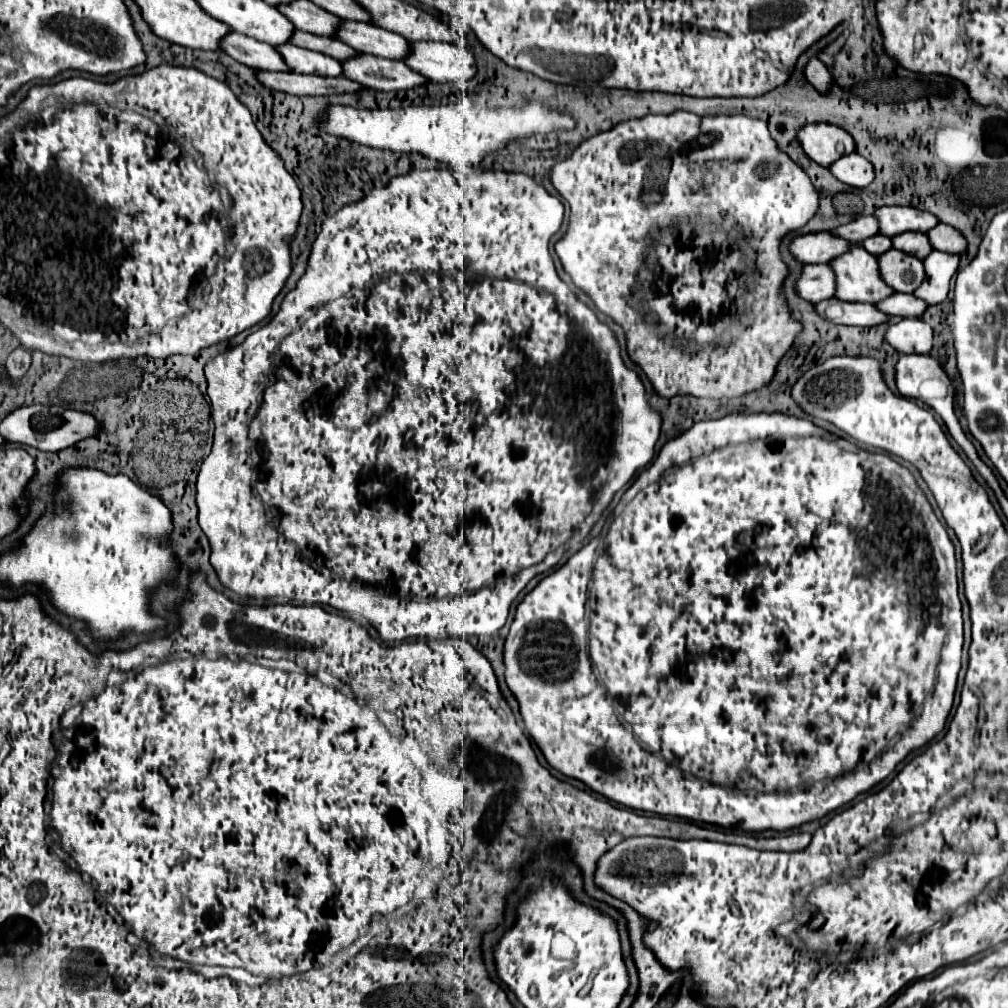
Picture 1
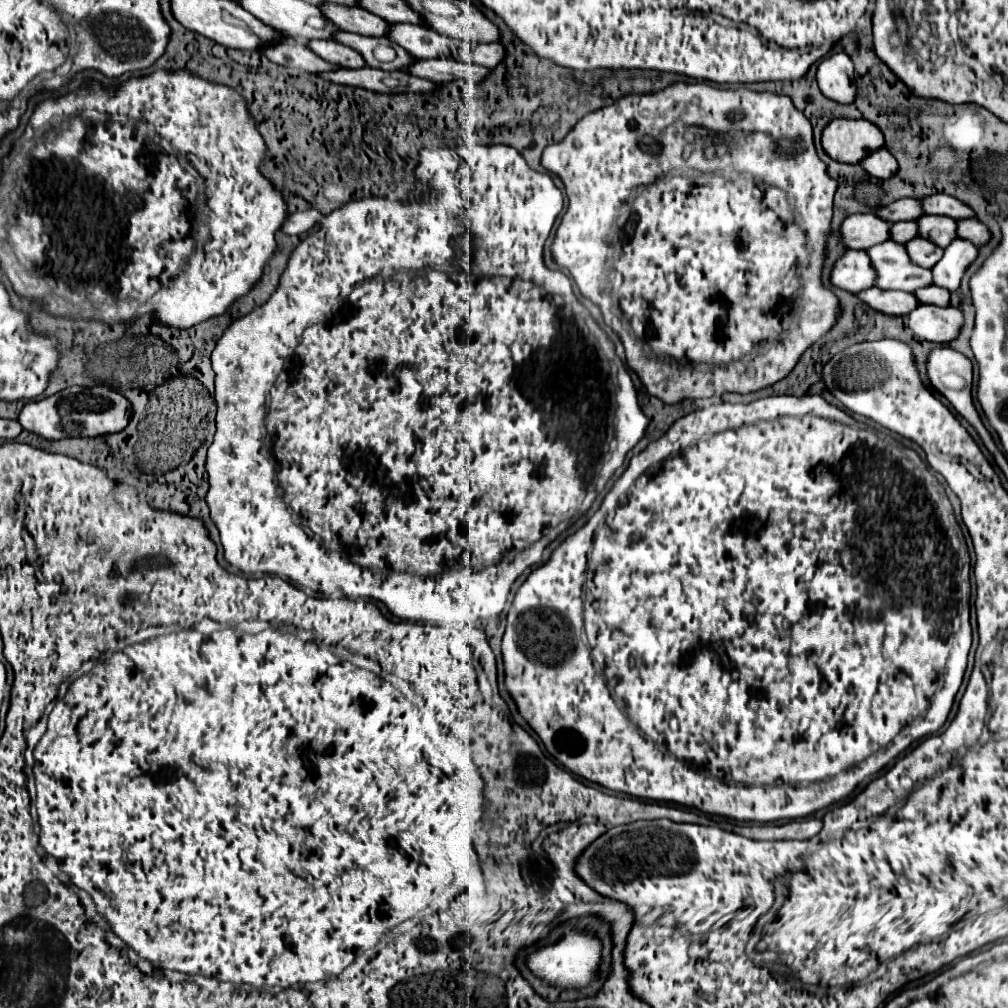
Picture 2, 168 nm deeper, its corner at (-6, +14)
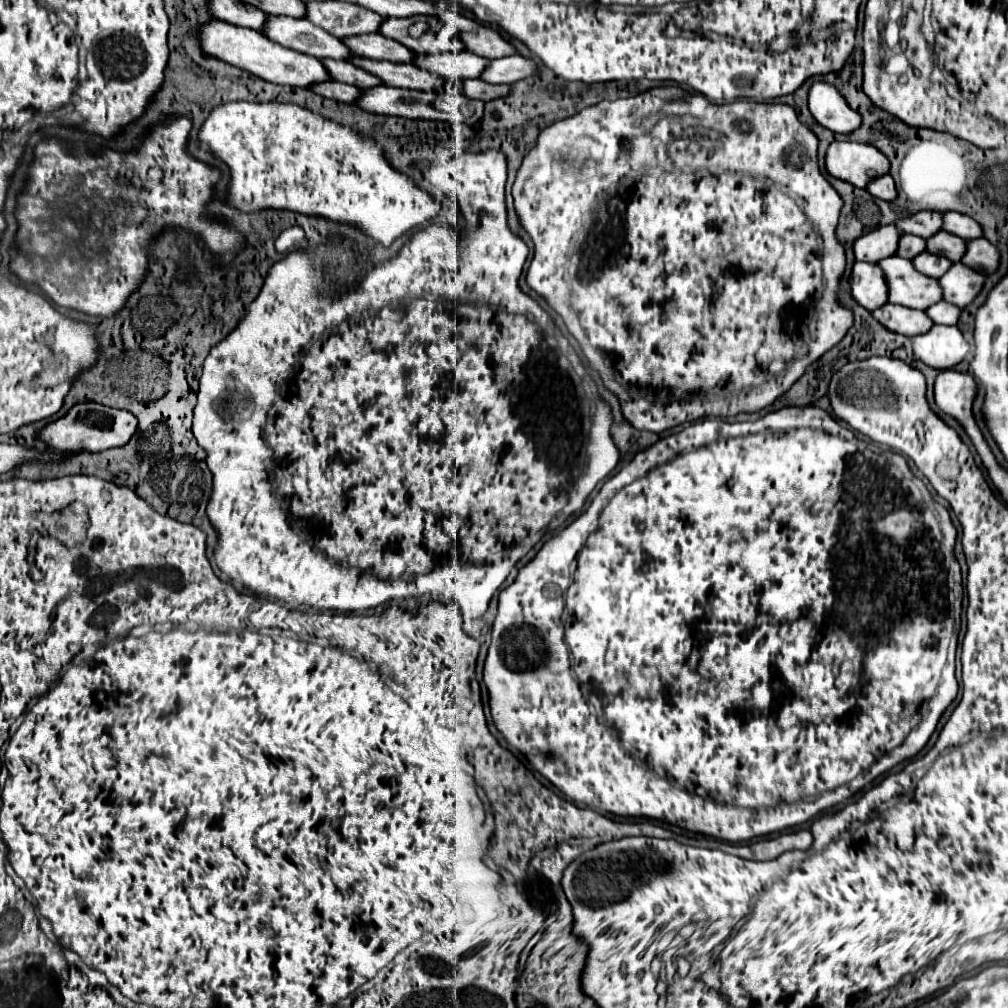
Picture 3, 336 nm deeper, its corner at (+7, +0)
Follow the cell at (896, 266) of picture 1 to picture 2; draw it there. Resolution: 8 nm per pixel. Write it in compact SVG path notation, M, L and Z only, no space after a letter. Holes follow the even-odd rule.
M916 238L916 240L910 240L906 244L908 248L908 254L912 256L912 262L920 264L922 268L932 268L942 256L944 256L944 248L932 244L930 240L926 238Z

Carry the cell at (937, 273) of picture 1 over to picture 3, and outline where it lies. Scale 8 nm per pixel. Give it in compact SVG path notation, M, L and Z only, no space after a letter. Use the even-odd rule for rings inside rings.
M953 262L951 270L947 270L947 274L943 274L943 278L937 278L941 290L943 290L943 300L951 302L959 308L967 306L973 302L973 298L977 296L977 292L983 286L985 276L963 266L961 262Z

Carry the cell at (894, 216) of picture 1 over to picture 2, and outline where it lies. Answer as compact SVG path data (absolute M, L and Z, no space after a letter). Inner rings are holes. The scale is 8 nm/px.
M932 194L922 200L922 206L926 214L940 214L940 216L948 216L954 220L966 220L966 218L976 216L968 204L948 194Z

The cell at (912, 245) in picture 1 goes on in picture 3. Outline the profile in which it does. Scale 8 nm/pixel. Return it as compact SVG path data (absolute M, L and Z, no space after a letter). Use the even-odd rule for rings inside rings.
M941 230L941 232L933 234L931 238L927 238L927 252L943 254L947 260L957 262L957 260L961 260L961 256L965 252L965 244L967 242L963 238Z

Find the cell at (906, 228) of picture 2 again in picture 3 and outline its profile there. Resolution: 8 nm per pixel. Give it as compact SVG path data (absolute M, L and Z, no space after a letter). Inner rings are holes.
M903 234L903 236L899 238L897 256L901 256L901 258L915 258L915 256L921 254L923 250L925 250L925 238L911 236L911 234Z

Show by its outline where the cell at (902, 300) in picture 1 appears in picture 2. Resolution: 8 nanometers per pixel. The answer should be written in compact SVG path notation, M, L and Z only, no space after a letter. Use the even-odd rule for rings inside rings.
M928 286L916 290L916 296L922 304L934 304L934 306L950 306L950 292L940 286Z

